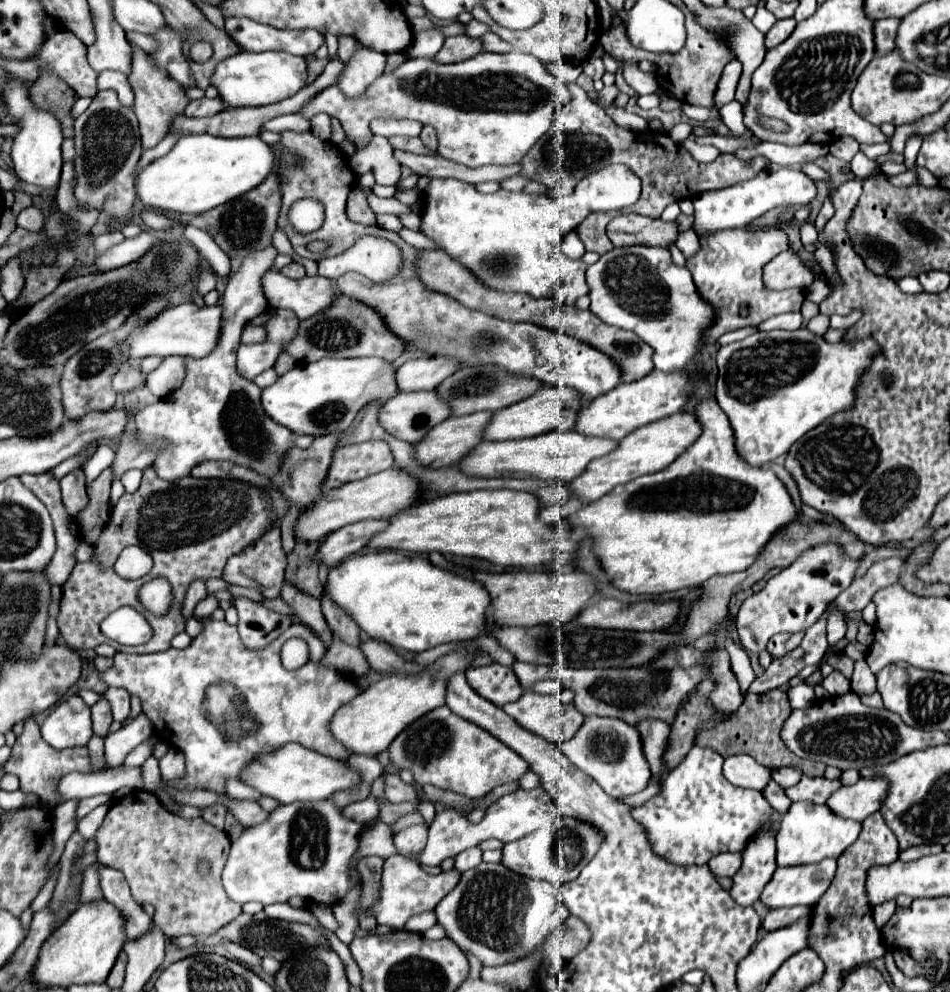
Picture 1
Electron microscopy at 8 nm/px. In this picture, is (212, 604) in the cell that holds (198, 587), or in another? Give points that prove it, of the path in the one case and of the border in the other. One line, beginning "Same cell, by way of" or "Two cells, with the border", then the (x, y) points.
Two cells, with the border (194, 617), (194, 611), (197, 607), (197, 604), (201, 600), (204, 600), (208, 595)

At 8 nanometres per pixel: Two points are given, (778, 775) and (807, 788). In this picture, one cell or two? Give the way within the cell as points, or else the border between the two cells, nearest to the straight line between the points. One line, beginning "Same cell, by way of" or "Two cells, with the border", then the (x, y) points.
Two cells, with the border (785, 789), (790, 788), (795, 784), (798, 784), (804, 775)

